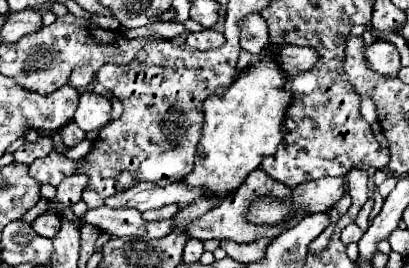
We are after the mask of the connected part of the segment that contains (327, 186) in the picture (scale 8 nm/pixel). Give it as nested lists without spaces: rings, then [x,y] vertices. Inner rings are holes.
[[[324,177],[316,181],[306,181],[292,189],[292,203],[308,213],[328,211],[344,195],[344,181],[340,177]]]

